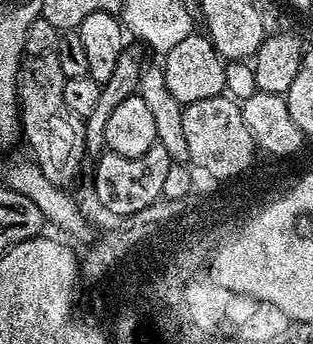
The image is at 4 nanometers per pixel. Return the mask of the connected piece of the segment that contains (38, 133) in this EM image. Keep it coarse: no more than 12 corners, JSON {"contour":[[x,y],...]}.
{"contour":[[57,53],[22,59],[21,137],[66,188],[86,153],[86,123],[64,104]]}

